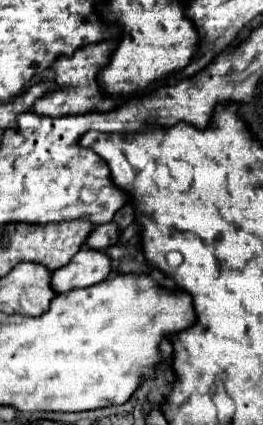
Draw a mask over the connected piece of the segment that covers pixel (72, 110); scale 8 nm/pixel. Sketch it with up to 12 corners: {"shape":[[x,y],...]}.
{"shape":[[116,40],[54,60],[56,88],[34,102],[38,116],[108,112],[96,74]]}

